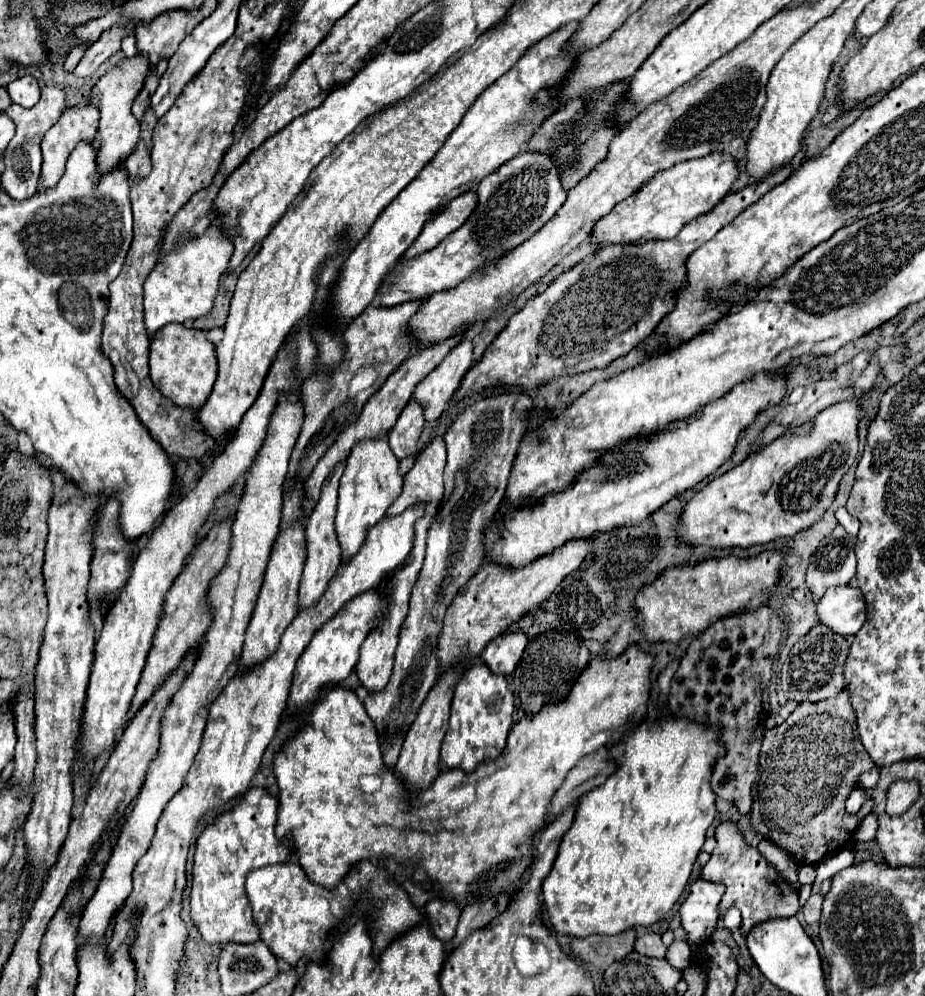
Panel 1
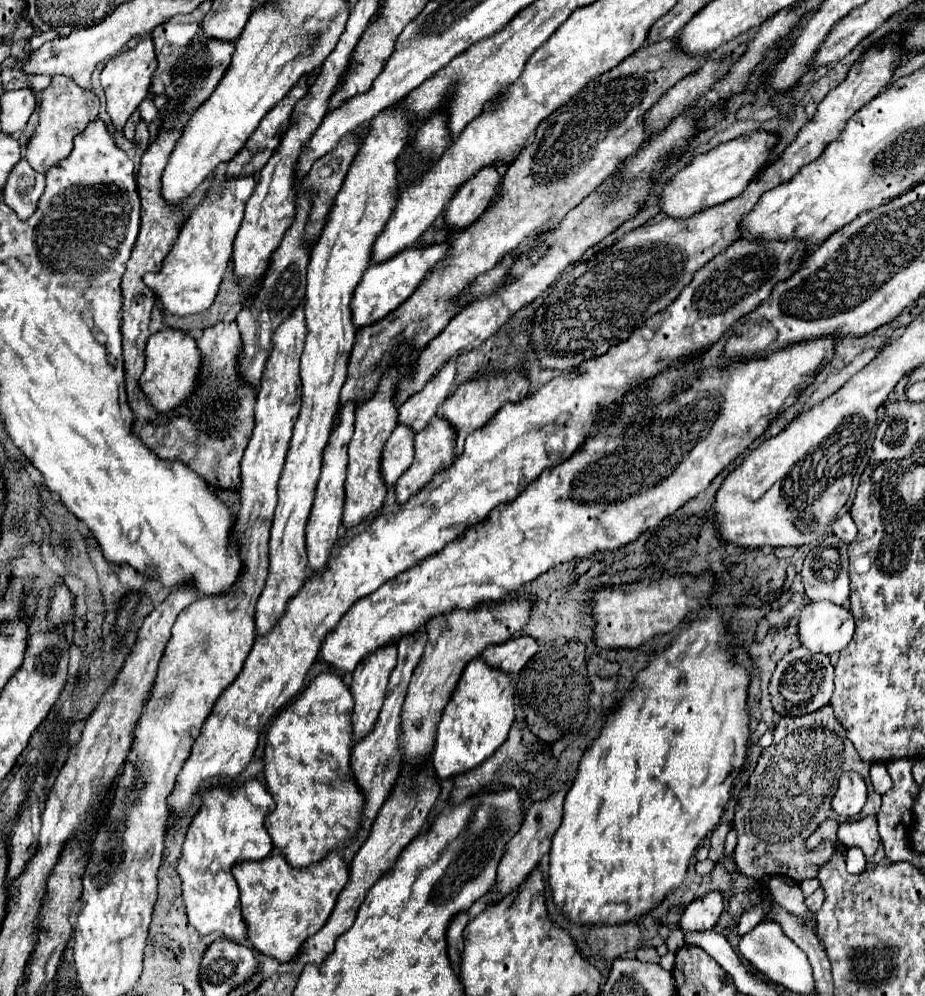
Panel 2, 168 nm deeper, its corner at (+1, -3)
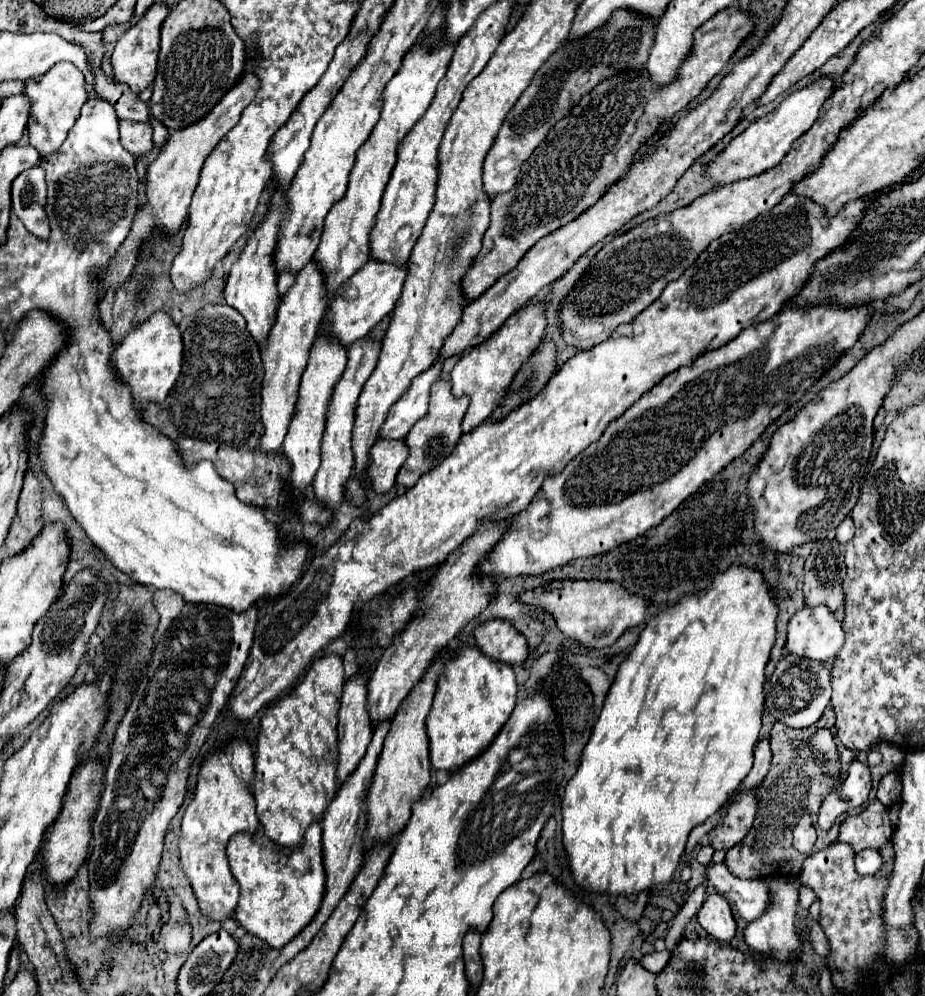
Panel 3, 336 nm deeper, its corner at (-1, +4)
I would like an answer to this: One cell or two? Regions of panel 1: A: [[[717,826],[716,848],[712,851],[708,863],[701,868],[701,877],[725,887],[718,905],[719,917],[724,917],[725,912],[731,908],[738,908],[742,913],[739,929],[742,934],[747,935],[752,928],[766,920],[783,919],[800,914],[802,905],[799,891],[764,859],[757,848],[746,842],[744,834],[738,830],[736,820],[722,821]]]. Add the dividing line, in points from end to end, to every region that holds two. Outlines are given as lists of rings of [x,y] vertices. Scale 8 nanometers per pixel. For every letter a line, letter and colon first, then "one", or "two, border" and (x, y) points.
A: one

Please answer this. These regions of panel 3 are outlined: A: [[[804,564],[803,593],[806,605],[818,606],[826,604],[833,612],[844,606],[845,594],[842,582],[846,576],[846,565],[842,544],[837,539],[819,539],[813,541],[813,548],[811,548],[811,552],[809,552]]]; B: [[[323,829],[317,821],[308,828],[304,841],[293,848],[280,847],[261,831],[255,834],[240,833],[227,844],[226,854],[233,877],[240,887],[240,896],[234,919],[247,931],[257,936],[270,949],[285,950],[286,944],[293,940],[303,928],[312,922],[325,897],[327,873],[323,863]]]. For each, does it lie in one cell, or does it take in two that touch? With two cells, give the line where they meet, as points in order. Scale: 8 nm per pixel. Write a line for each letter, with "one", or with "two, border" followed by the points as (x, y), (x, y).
A: one
B: one

